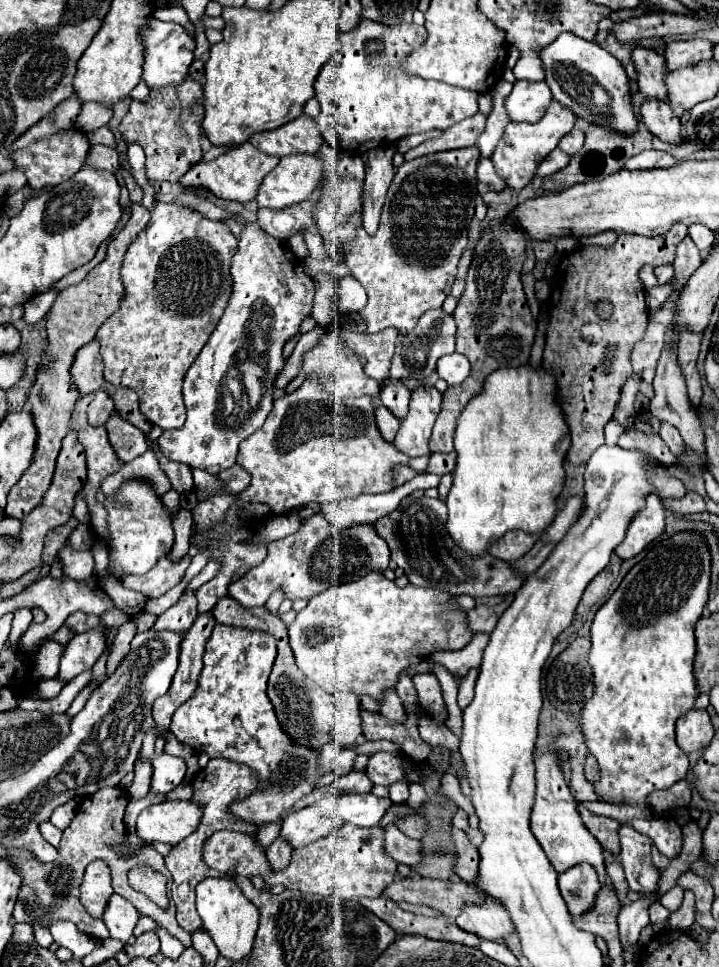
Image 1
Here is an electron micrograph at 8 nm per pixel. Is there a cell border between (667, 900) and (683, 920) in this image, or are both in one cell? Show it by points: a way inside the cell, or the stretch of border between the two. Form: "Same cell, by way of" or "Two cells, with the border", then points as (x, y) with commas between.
Two cells, with the border (670, 912), (676, 911), (681, 906), (684, 898), (684, 891)

